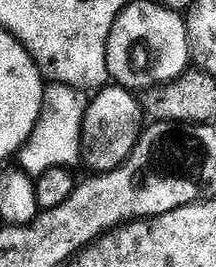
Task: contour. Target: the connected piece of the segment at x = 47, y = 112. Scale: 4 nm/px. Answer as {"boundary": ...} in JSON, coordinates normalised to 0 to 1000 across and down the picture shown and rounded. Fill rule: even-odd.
{"boundary":[[[287,318],[250,322],[213,345],[194,438],[153,506],[79,588],[79,603],[97,610],[88,618],[102,644],[144,663],[185,663],[250,633],[333,629],[361,596],[370,607],[384,581],[384,494],[417,375],[398,345]]]}

